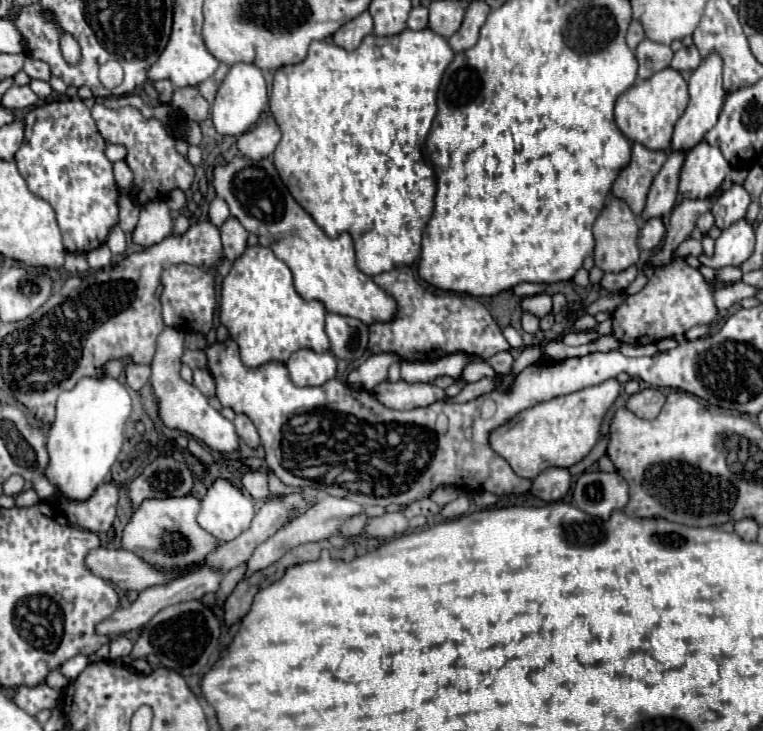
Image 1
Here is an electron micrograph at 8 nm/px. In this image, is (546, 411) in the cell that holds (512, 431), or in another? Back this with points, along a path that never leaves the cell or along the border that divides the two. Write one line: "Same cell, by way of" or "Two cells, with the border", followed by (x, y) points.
Same cell, by way of (531, 419)

